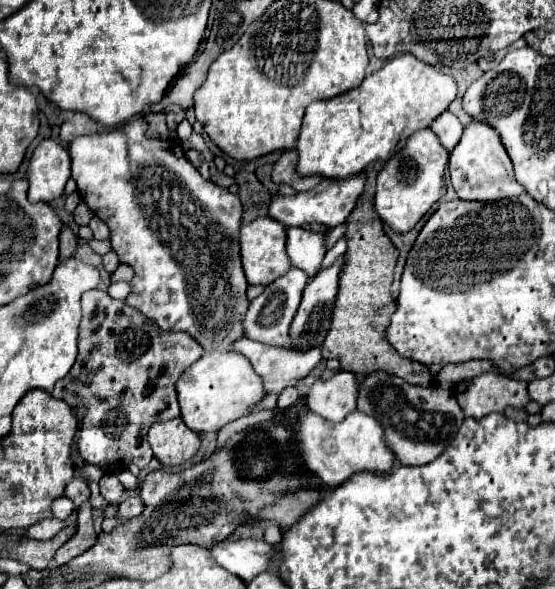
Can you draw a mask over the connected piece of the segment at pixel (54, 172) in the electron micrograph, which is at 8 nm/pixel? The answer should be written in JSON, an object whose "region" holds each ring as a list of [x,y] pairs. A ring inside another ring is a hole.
{"region":[[[41,140],[31,154],[27,168],[29,202],[51,202],[63,196],[69,176],[71,158],[67,148],[53,140]]]}

